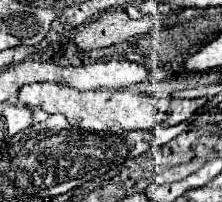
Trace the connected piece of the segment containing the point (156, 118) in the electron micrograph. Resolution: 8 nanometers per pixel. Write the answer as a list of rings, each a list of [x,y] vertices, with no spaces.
[[[28,84],[20,90],[18,100],[28,108],[42,108],[48,114],[64,114],[68,122],[82,130],[92,132],[130,132],[130,130],[152,130],[158,126],[176,126],[188,120],[198,108],[204,106],[204,98],[200,100],[166,100],[148,94],[132,94],[132,92],[108,92],[108,90],[92,90],[80,92],[62,84]]]

